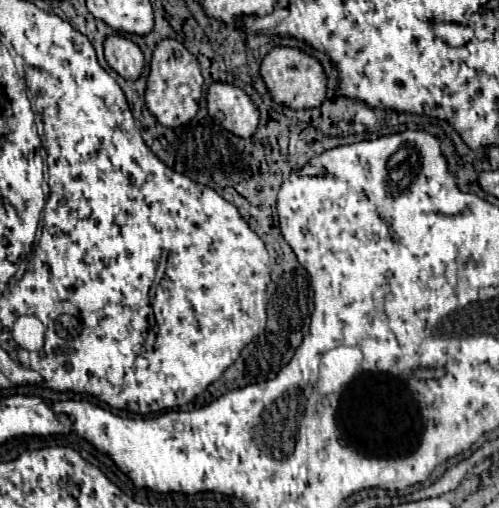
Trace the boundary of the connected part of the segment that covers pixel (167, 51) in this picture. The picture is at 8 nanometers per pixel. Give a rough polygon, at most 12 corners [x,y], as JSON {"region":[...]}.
{"region":[[176,39],[150,61],[146,107],[164,127],[198,111],[202,75]]}

